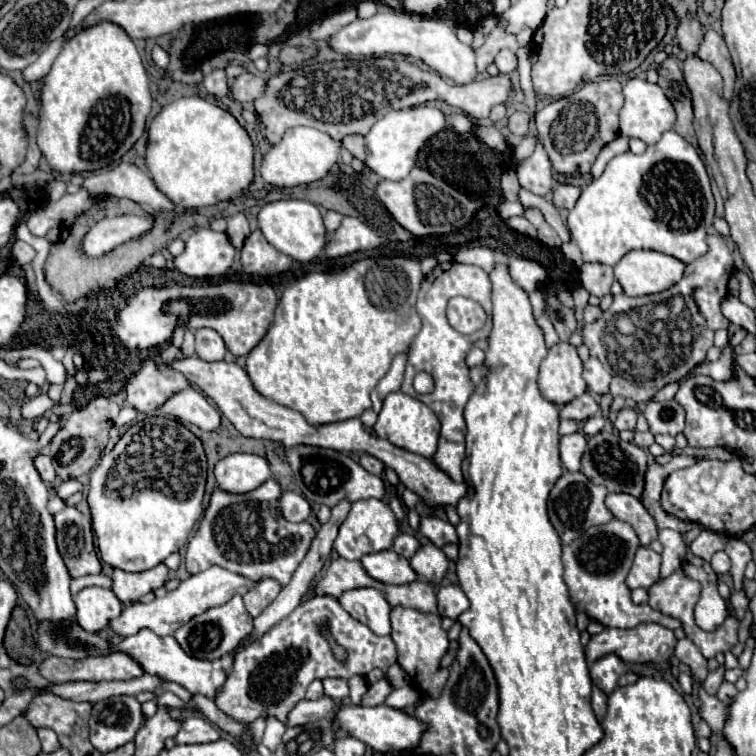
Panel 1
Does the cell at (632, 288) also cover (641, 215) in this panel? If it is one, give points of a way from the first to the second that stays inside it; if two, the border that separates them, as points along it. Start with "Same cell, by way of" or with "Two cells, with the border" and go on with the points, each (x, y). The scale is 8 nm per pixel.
Two cells, with the border (613, 267), (626, 253), (633, 250), (659, 251), (664, 253), (664, 255), (675, 257), (685, 264)

